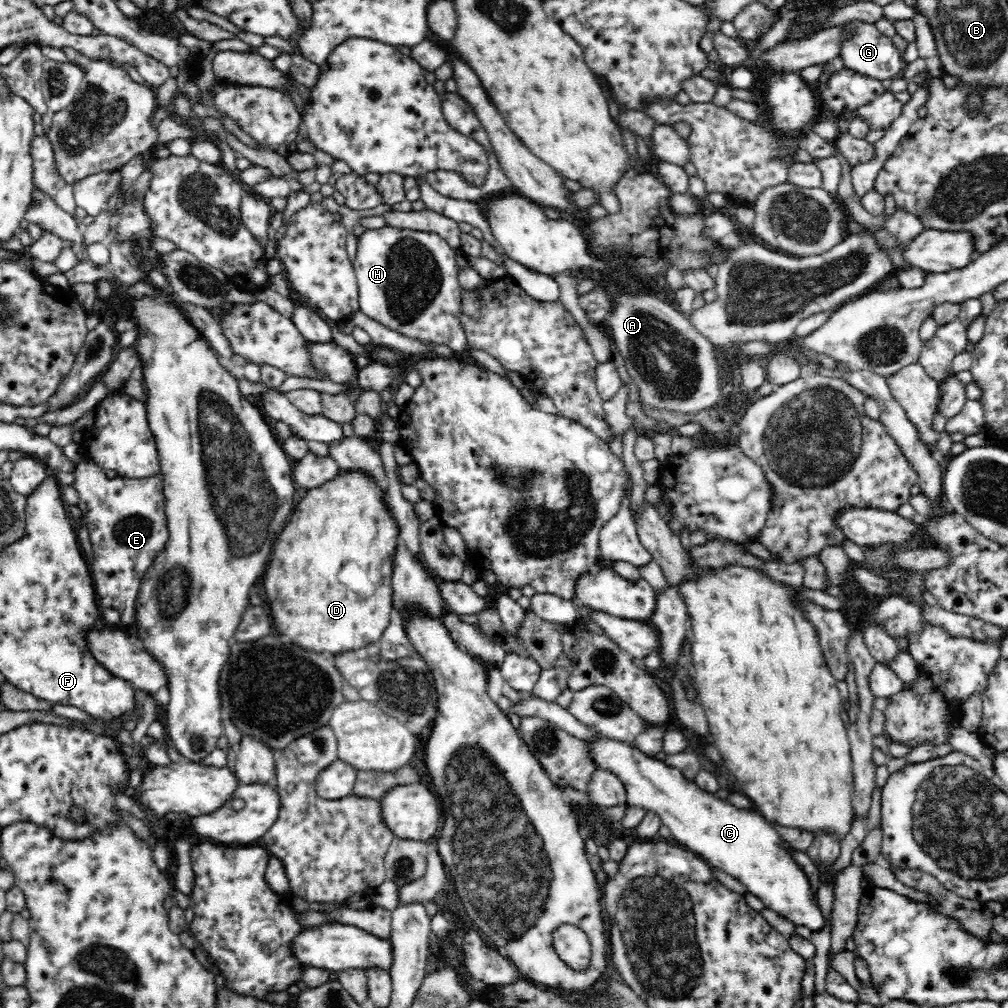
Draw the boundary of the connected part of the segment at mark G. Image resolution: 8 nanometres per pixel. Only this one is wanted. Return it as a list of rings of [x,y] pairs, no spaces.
[[[846,22],[844,27],[848,34],[840,56],[845,68],[879,81],[896,78],[905,68],[906,62],[900,58],[892,38],[880,33],[874,23]]]

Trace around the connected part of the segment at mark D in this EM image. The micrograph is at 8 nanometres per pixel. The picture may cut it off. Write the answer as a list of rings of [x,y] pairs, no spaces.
[[[338,469],[334,478],[322,486],[304,490],[301,498],[297,498],[296,502],[300,500],[300,504],[288,526],[280,532],[264,576],[274,629],[278,628],[290,641],[328,655],[345,650],[364,652],[370,643],[380,640],[391,621],[392,566],[401,543],[399,522],[388,510],[384,496],[386,488],[378,485],[372,473]]]

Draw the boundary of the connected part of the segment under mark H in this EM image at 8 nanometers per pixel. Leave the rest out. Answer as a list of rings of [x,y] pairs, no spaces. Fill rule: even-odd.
[[[390,225],[366,229],[357,236],[353,266],[359,291],[359,311],[364,315],[408,338],[446,345],[456,355],[465,354],[464,331],[457,322],[462,290],[458,282],[460,268],[454,249],[439,234]]]

